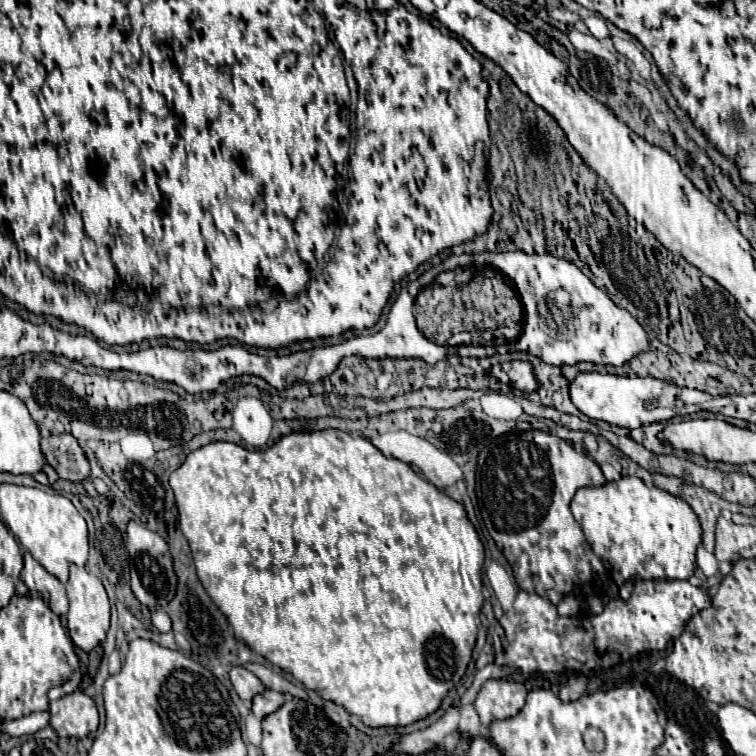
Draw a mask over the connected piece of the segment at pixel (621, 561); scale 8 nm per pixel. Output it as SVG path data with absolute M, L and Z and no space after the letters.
M624 476L618 482L606 482L604 486L580 488L572 500L572 514L586 534L594 554L608 566L614 582L620 580L688 580L696 566L696 548L702 542L702 528L694 510L666 490L648 488L640 478Z

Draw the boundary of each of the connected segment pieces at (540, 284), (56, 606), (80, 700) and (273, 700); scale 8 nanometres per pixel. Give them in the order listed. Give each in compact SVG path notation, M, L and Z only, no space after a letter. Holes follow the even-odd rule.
M520 250L514 252L484 252L480 256L472 254L474 264L488 264L502 270L514 284L524 304L524 328L522 334L510 342L510 350L528 352L538 356L542 362L552 366L578 364L578 362L594 362L594 364L612 364L622 366L630 358L646 352L650 348L646 330L628 314L628 310L618 308L600 288L592 284L592 280L576 268L576 264L556 258L552 254L526 254Z
M24 552L24 568L22 568L22 582L19 581L15 588L18 596L24 596L30 592L38 592L42 600L50 606L50 610L58 616L64 616L68 612L68 598L66 590L60 584L58 578L48 574L30 552ZM26 584L26 585L25 585ZM28 586L28 588L26 587Z
M80 690L52 700L50 724L60 738L84 738L98 728L96 704Z
M266 690L262 694L258 694L254 700L252 700L252 712L258 720L266 718L268 714L276 712L280 706L284 704L284 696L280 692L274 692L274 690Z

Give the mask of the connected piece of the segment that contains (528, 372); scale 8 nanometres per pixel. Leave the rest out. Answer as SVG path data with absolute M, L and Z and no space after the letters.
M510 360L510 362L496 362L490 366L490 376L500 380L502 384L510 384L512 388L518 388L522 392L534 392L540 388L532 374L532 366L528 362Z

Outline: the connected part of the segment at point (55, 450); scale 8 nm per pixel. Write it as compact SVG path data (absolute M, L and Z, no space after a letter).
M72 434L42 438L42 452L62 480L82 482L90 476L90 462Z

